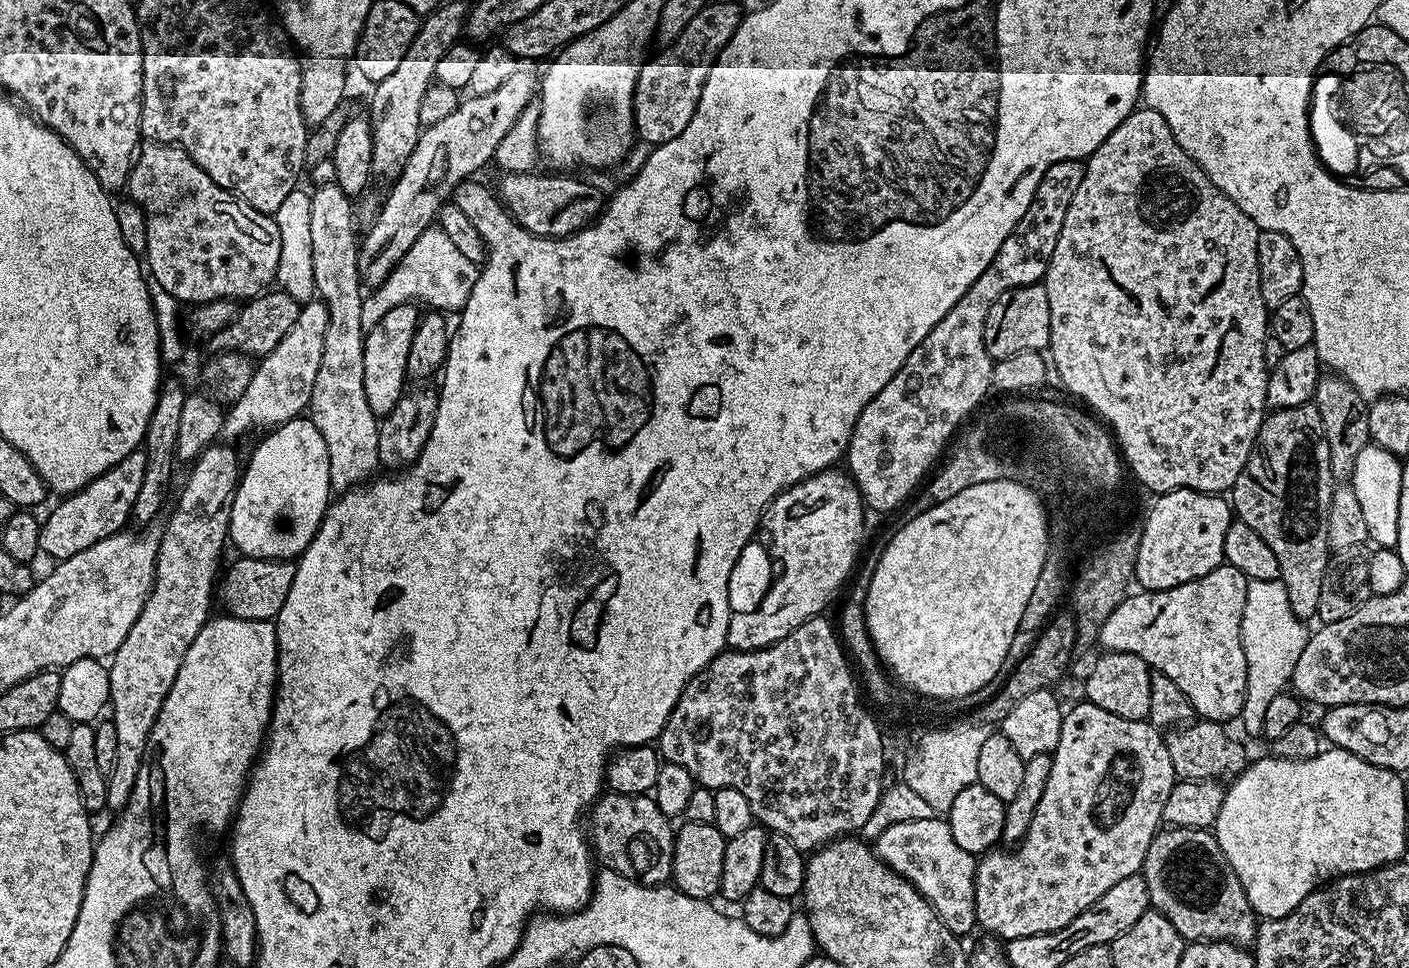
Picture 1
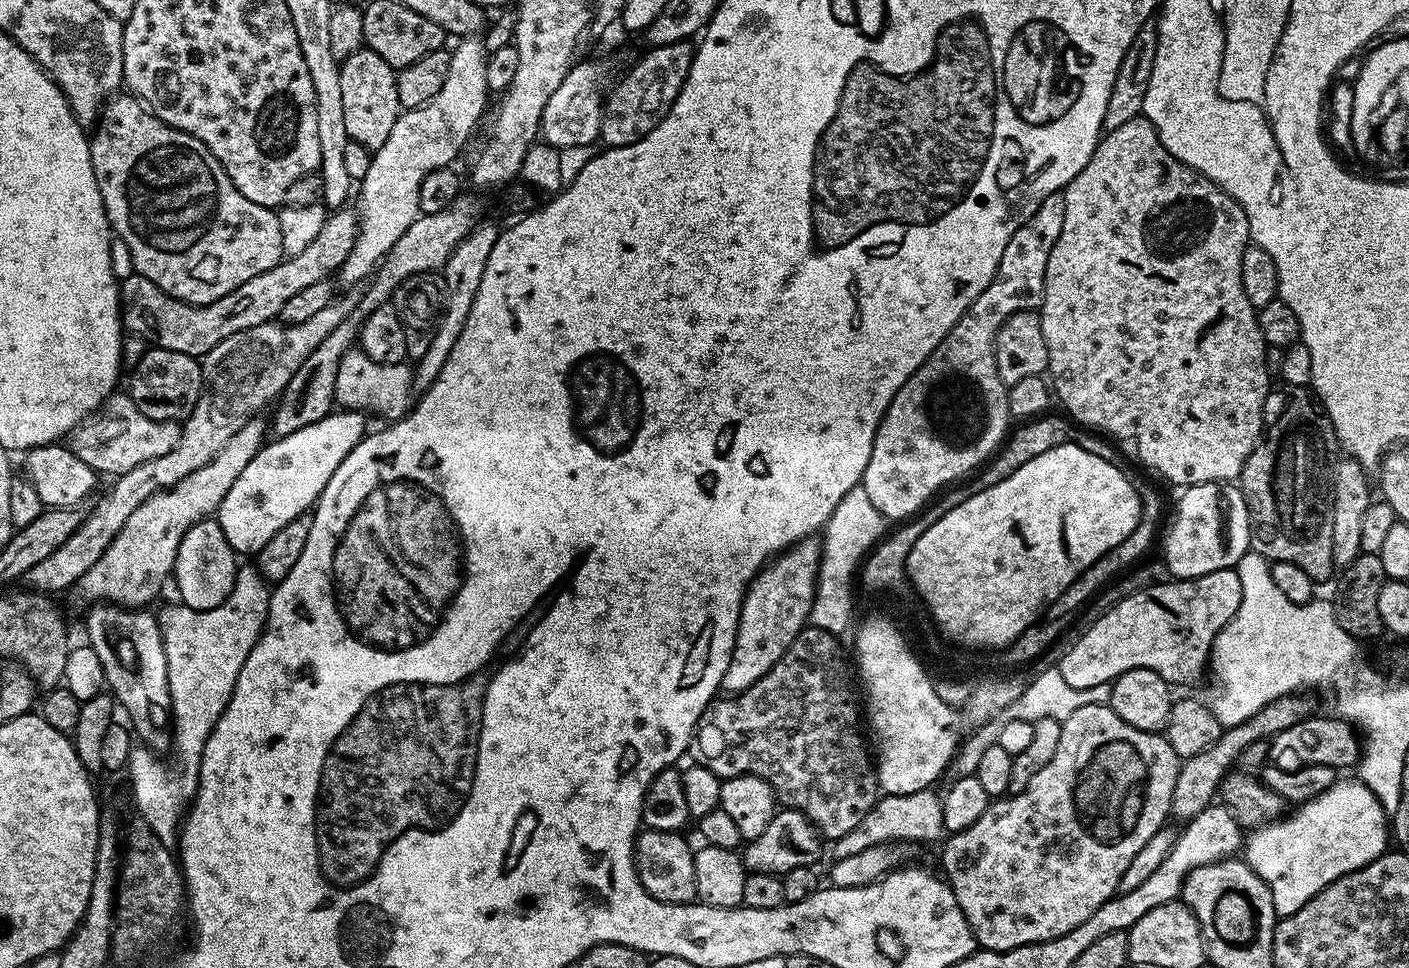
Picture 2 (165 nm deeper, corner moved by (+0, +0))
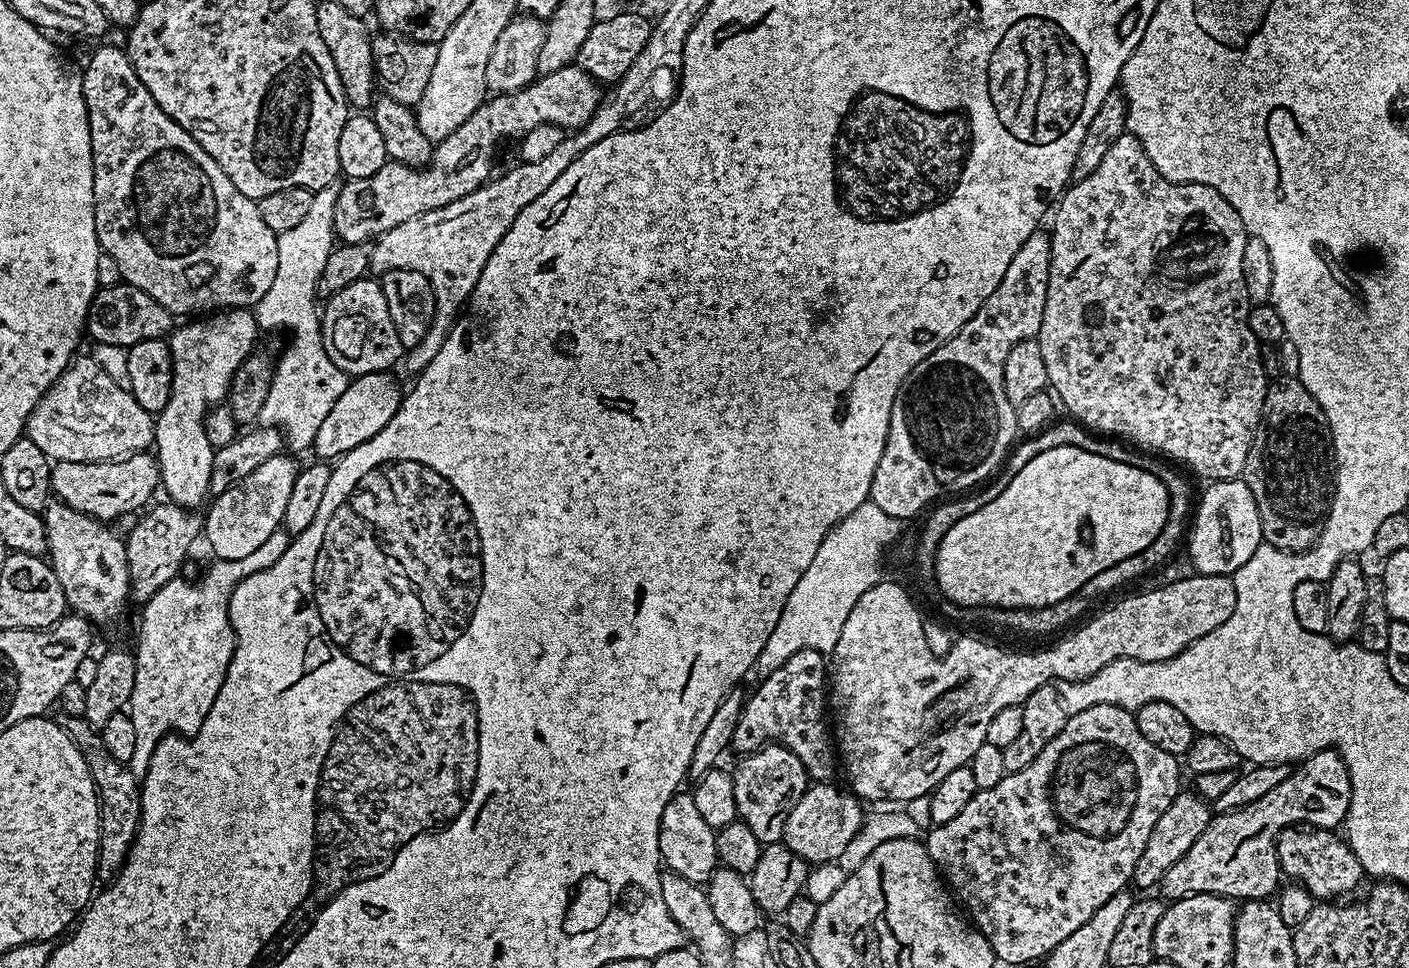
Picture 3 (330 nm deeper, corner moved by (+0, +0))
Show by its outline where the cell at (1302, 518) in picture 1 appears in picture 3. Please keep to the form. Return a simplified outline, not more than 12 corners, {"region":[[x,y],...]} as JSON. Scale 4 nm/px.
{"region":[[1297,377],[1269,383],[1242,479],[1263,543],[1316,544],[1332,431]]}

